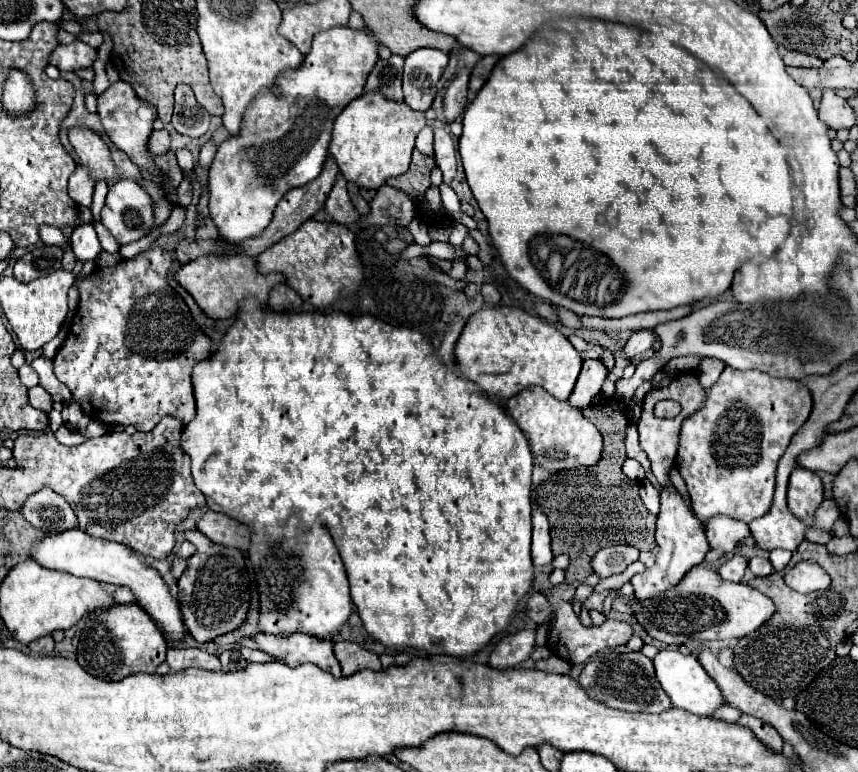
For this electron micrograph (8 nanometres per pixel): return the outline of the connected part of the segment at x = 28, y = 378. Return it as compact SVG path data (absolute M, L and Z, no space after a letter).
M25 364L25 366L21 366L19 368L19 378L21 378L21 384L23 386L27 386L27 388L33 388L33 386L37 386L37 372L29 366L29 364Z

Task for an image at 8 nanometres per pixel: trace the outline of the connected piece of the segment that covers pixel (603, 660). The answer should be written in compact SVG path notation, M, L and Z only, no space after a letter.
M601 652L585 664L579 676L579 684L593 700L603 702L611 708L649 714L657 714L671 708L669 696L655 678L653 660L647 658L643 652Z

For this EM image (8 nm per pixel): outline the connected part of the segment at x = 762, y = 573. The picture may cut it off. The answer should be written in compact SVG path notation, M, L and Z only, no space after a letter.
M751 558L751 560L749 560L749 570L751 570L755 576L765 578L765 576L769 576L769 574L773 572L773 566L771 566L771 562L765 560L765 558Z

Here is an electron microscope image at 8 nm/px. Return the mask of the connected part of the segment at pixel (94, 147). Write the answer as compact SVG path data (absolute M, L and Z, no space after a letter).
M75 126L69 130L69 142L79 156L81 166L89 170L93 182L115 180L117 166L111 158L109 146L97 134L93 134L85 126Z

